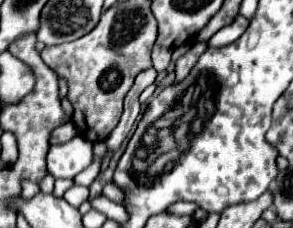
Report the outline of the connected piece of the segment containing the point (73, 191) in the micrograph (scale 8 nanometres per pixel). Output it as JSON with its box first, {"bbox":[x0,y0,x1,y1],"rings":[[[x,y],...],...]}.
{"bbox":[63,184,89,208],"rings":[[[75,184],[75,186],[71,186],[71,188],[63,194],[63,198],[69,200],[69,202],[73,200],[73,206],[79,208],[79,204],[85,202],[85,200],[89,198],[89,188],[85,188],[85,186],[77,186],[77,184]]]}

